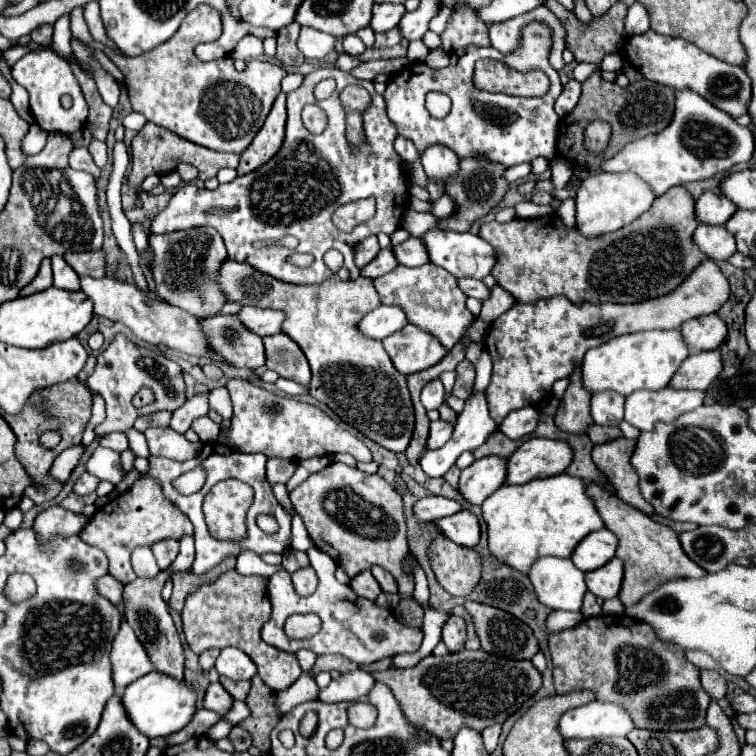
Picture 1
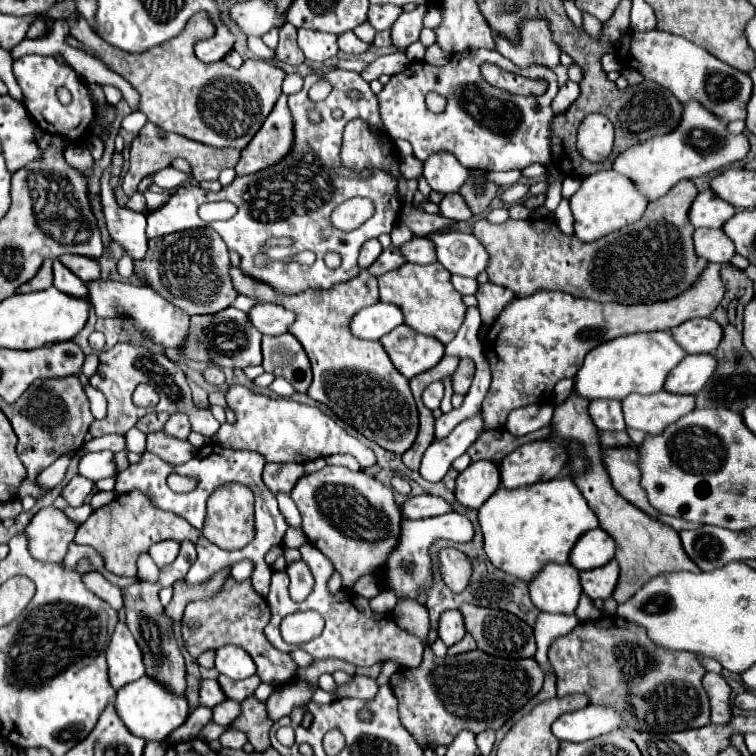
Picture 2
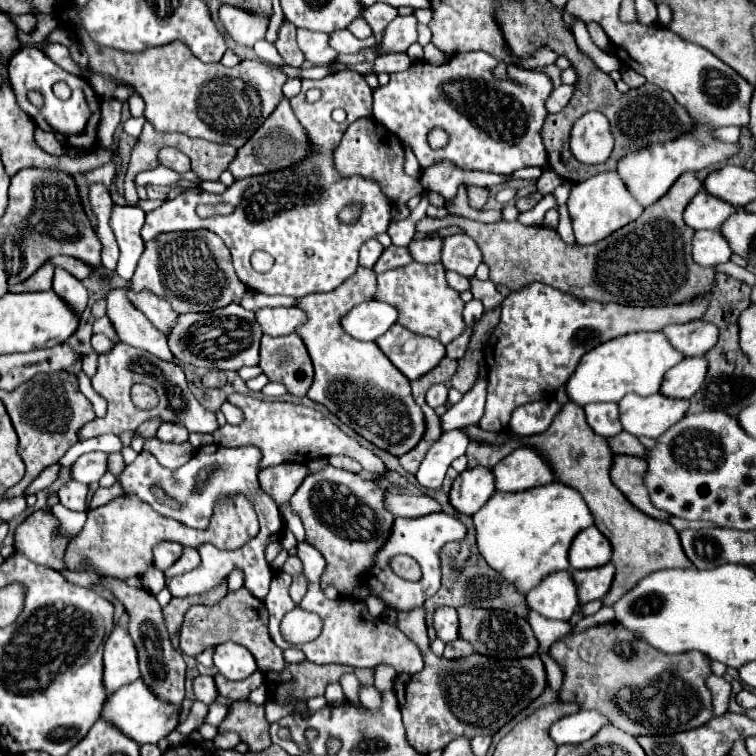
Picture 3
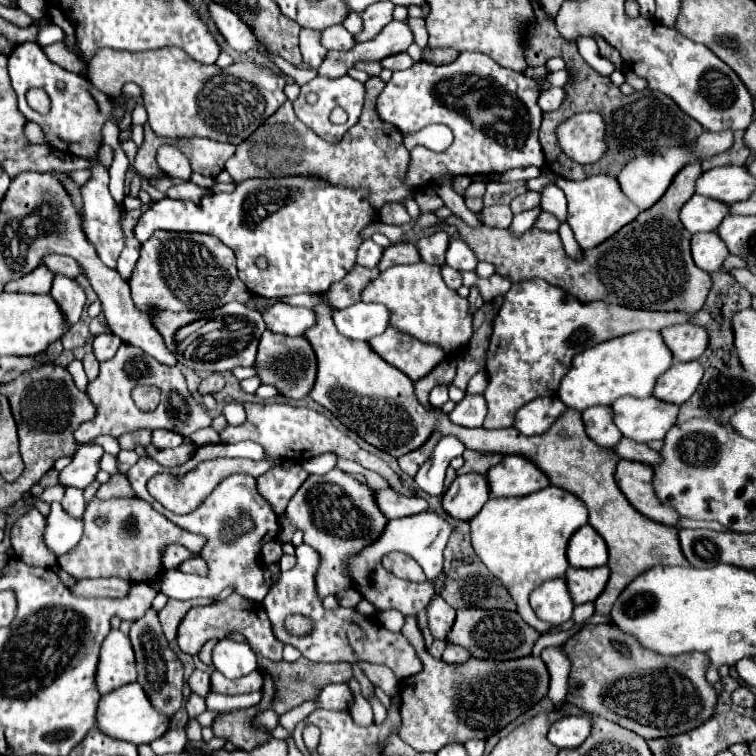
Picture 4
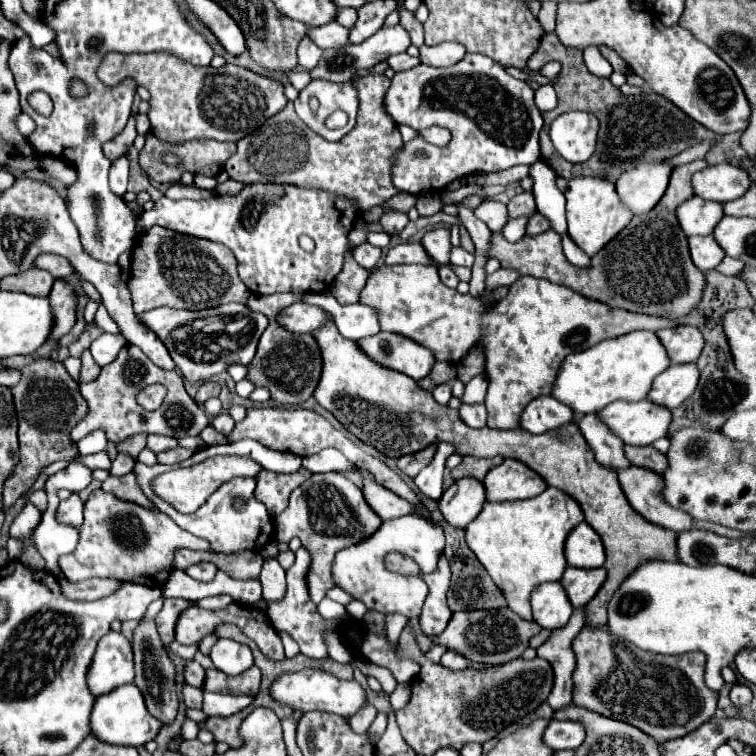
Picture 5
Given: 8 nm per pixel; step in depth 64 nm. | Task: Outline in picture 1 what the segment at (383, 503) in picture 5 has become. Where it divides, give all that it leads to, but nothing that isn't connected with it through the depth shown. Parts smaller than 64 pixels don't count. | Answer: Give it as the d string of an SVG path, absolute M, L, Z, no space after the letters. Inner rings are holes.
M426 496L426 498L420 498L412 512L414 516L420 520L420 522L430 522L430 520L438 520L438 518L444 518L448 514L454 514L454 512L460 512L460 504L454 502L454 500L448 500L448 498L442 498L442 496Z

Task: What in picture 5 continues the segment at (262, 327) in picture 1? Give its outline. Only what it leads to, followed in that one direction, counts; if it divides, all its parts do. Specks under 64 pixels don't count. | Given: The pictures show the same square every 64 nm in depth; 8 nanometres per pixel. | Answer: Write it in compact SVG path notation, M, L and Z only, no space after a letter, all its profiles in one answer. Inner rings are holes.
M296 302L288 308L284 308L284 312L280 312L278 320L290 332L304 334L304 332L314 332L314 330L322 328L328 320L332 320L332 314L326 312L320 306L312 306L312 304L306 304L306 302Z

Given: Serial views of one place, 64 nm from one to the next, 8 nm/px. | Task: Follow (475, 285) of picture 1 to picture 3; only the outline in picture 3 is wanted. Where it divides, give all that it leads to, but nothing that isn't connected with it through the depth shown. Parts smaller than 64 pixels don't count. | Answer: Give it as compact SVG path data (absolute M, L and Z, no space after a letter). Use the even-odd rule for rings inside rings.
M446 272L446 282L448 282L456 292L468 290L468 278L460 276L458 272Z

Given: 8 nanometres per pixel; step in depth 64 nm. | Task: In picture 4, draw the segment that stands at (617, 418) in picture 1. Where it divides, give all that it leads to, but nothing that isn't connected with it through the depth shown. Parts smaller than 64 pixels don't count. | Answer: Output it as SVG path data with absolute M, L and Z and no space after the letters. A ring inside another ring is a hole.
M588 408L588 412L582 414L582 422L590 440L606 450L614 450L622 438L612 424L612 412L608 412L608 408Z

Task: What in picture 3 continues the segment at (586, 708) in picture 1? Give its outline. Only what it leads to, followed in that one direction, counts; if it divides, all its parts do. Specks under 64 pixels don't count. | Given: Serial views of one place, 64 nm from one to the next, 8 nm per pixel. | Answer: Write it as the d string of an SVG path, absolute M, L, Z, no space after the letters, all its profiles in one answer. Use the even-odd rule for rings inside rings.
M578 710L576 714L564 716L558 722L554 722L550 728L550 738L558 746L582 744L590 740L598 732L598 728L602 728L604 724L608 724L608 720L606 716L600 716L600 712Z

